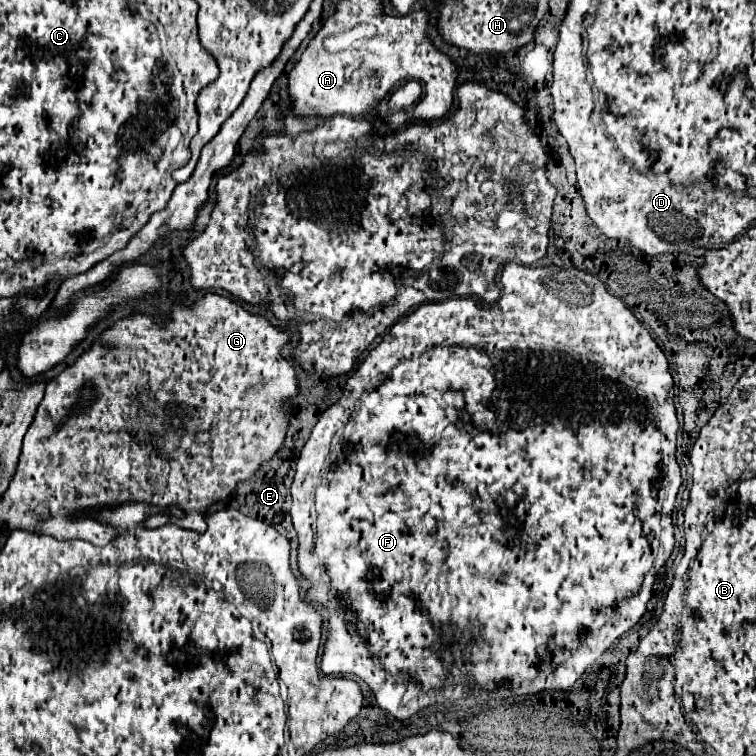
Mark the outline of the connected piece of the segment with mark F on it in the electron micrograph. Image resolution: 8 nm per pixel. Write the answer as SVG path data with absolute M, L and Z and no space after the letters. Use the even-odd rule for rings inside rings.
M506 263L502 277L500 277L500 299L490 305L482 307L482 303L474 297L460 297L460 299L446 299L438 303L424 303L414 313L406 315L402 321L390 327L390 331L382 337L382 343L374 347L366 359L362 359L354 373L348 377L344 385L342 397L332 403L318 419L310 439L306 441L304 449L300 451L296 475L292 483L292 525L298 533L298 569L300 573L310 581L308 599L312 603L322 605L328 611L328 641L324 645L322 655L322 671L326 675L356 675L368 683L368 687L374 691L376 703L380 709L392 713L396 719L408 719L422 711L424 707L430 707L438 703L438 699L454 693L456 701L470 699L478 695L486 695L488 691L496 697L512 697L512 695L532 695L540 691L552 691L552 689L570 689L580 675L628 629L632 629L640 617L646 613L646 605L652 597L652 585L656 581L656 575L660 573L662 565L668 561L672 549L674 549L674 533L672 533L672 509L676 501L676 493L682 485L680 479L680 467L676 461L676 434L679 423L676 418L674 405L674 381L668 371L668 359L662 353L662 349L656 345L656 341L650 337L646 327L634 317L634 313L614 295L610 295L604 287L604 283L576 267L524 267L516 263ZM518 529L524 529L524 535L518 533Z

